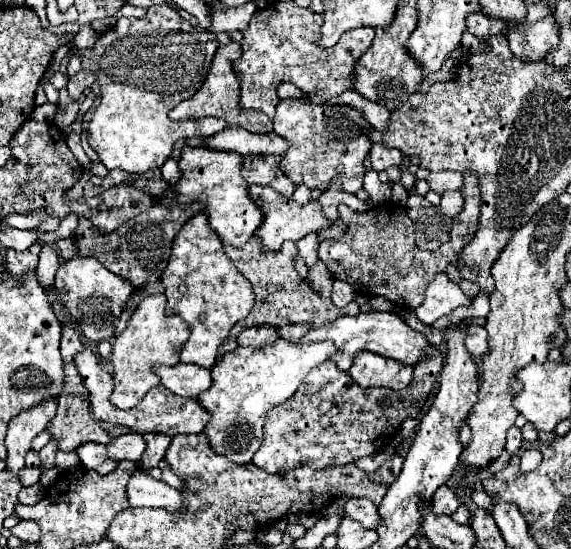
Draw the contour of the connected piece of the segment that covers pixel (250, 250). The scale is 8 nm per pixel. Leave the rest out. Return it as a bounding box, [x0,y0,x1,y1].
[219,237,359,355]

